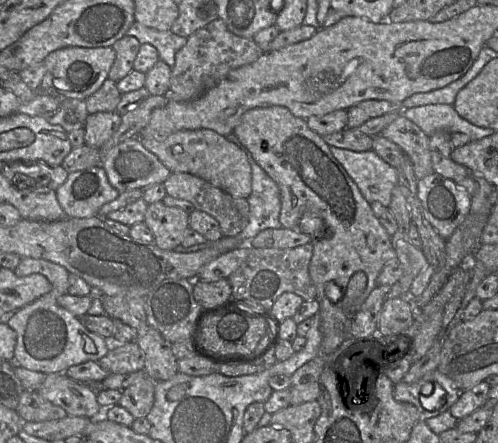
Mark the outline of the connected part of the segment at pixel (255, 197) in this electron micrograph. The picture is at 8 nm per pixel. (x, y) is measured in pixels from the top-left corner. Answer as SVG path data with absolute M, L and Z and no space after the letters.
M243 148L252 169L252 191L247 198L250 217L247 226L237 235L242 243L253 239L260 231L281 228L280 191L277 184L258 165L247 148Z

